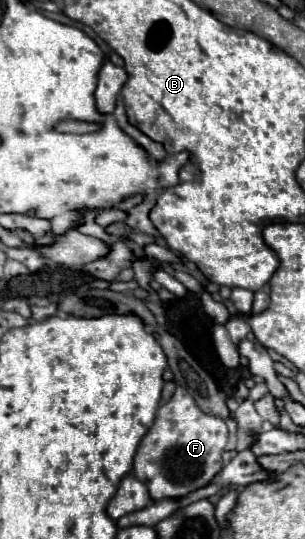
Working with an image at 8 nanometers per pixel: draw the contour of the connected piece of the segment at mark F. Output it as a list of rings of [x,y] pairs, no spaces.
[[[176,387],[172,399],[158,409],[150,431],[138,445],[134,475],[146,483],[154,501],[186,495],[210,483],[210,479],[222,469],[222,451],[226,441],[226,423],[220,417],[206,415],[184,387]]]

